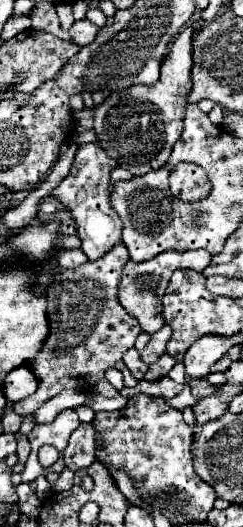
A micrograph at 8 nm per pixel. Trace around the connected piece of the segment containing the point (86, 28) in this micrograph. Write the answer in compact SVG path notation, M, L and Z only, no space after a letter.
M83 19L83 21L75 21L73 27L69 29L69 33L71 33L71 37L73 37L73 43L77 43L79 47L83 47L83 45L89 45L89 43L97 37L99 27L93 25L91 21Z

